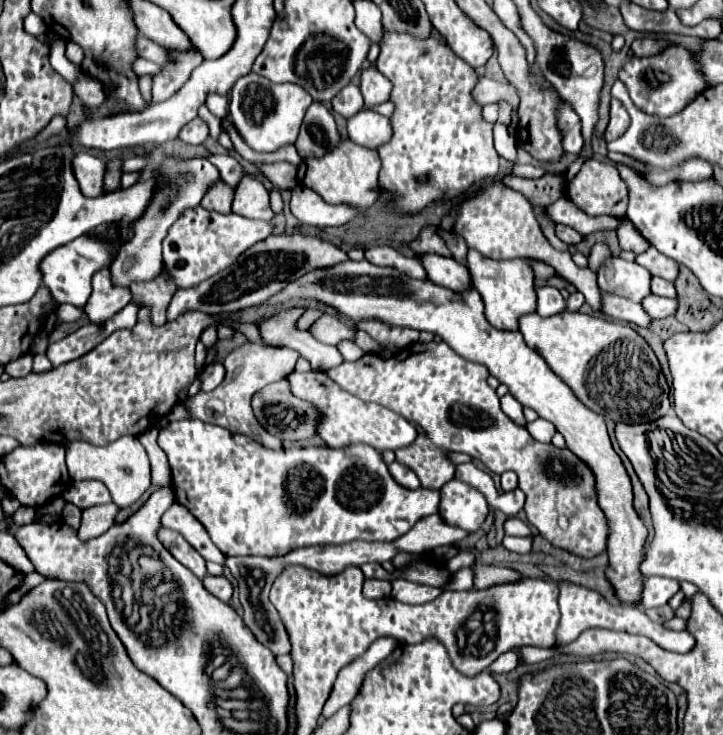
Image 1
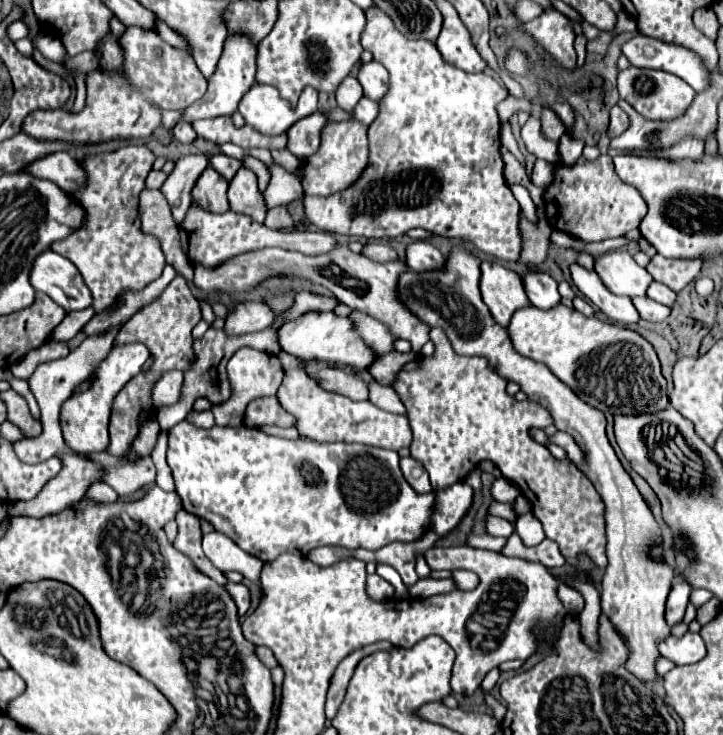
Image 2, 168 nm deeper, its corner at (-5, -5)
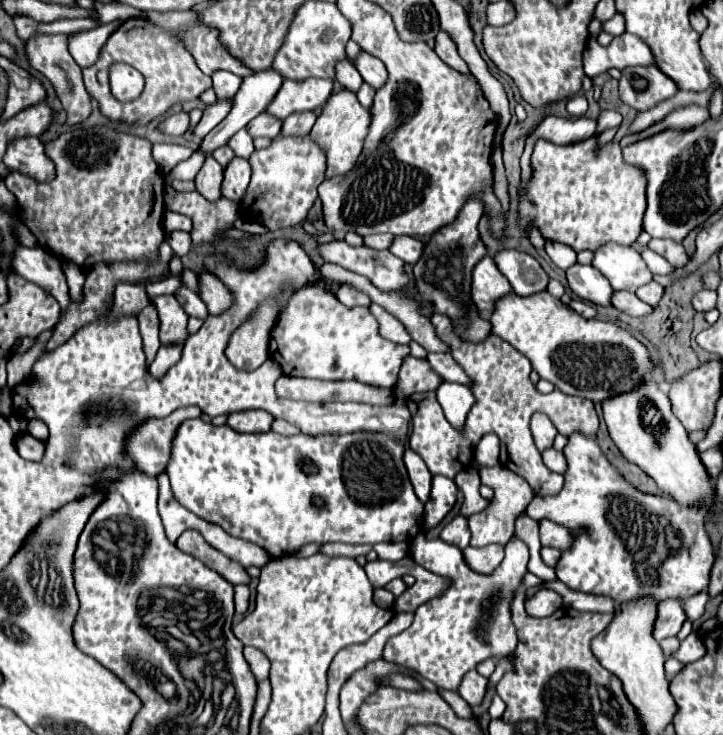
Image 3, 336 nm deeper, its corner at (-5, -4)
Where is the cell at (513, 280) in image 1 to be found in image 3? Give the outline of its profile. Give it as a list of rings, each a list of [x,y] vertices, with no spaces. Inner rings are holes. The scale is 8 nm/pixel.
[[[484,256],[472,270],[472,302],[476,304],[480,316],[490,318],[494,302],[512,292],[510,282],[500,274],[494,260]]]

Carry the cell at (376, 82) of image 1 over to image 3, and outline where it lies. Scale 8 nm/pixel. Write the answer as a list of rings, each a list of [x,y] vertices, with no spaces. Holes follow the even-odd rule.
[[[360,52],[358,56],[356,56],[356,60],[354,60],[354,66],[356,66],[356,70],[360,72],[360,76],[364,78],[364,82],[368,82],[372,88],[382,88],[384,84],[386,84],[386,78],[388,78],[388,74],[386,74],[386,68],[384,68],[384,64],[378,60],[378,58],[374,58],[372,54],[368,54],[368,52]]]

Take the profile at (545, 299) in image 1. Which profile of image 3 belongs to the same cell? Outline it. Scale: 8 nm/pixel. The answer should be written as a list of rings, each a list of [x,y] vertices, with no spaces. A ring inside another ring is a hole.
[[[500,250],[494,254],[498,270],[508,278],[514,294],[530,296],[534,292],[546,290],[548,276],[530,254],[518,250]]]

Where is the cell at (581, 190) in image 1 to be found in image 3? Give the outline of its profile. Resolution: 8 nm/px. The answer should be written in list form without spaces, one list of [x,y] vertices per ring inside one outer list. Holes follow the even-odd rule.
[[[596,136],[558,146],[548,140],[538,140],[530,158],[530,182],[526,190],[520,186],[518,198],[518,214],[520,214],[520,228],[528,234],[528,228],[536,228],[546,240],[560,242],[570,246],[574,252],[580,250],[596,250],[606,242],[616,242],[630,246],[636,242],[636,238],[642,234],[642,216],[646,210],[646,180],[644,170],[636,168],[632,164],[624,164],[622,148],[618,142],[608,142],[604,146],[598,146]]]

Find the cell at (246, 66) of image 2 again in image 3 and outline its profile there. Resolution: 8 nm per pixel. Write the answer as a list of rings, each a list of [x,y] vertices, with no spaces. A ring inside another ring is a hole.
[[[218,100],[214,104],[210,104],[206,110],[204,110],[204,116],[202,120],[198,122],[198,138],[204,138],[212,128],[216,128],[230,112],[230,100]]]

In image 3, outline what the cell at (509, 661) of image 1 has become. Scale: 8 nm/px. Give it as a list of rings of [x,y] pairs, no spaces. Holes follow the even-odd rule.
[[[470,670],[464,674],[462,682],[460,682],[460,688],[458,688],[458,694],[470,704],[470,706],[476,706],[482,702],[484,694],[486,694],[486,678],[482,678],[476,670]]]

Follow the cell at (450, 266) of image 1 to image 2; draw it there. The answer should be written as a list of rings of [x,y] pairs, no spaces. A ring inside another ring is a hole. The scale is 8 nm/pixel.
[[[416,241],[408,247],[408,259],[412,271],[428,271],[428,269],[446,269],[446,257],[430,243]]]

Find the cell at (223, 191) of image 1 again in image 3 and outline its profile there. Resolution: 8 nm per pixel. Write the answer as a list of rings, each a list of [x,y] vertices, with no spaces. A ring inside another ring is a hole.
[[[206,156],[198,176],[196,176],[196,190],[206,198],[206,200],[218,200],[222,196],[220,192],[220,186],[222,186],[222,166],[212,158],[212,156]]]

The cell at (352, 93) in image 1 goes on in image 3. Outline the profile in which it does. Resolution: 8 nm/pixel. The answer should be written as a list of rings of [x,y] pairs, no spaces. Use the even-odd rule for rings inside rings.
[[[348,58],[340,60],[340,64],[336,64],[336,80],[350,92],[358,92],[360,84],[364,82],[360,72],[354,68],[354,64]]]

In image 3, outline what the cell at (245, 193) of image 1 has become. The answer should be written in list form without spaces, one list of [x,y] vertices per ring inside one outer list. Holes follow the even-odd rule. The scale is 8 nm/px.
[[[232,158],[232,164],[224,168],[224,182],[222,182],[222,196],[234,202],[240,202],[246,188],[250,184],[250,164],[244,158]]]

